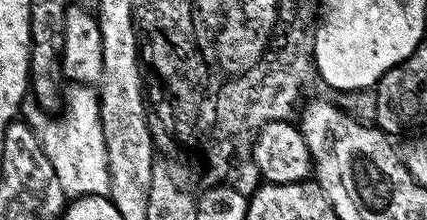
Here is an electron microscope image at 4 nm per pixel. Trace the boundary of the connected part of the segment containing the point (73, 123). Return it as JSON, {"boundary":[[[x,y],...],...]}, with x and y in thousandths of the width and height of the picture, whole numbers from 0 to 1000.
{"boundary":[[[173,382],[162,395],[150,464],[150,505],[164,536],[126,536],[136,527],[119,527],[80,473],[63,477],[56,500],[56,550],[80,591],[112,727],[122,727],[122,764],[131,764],[131,818],[141,818],[141,855],[164,909],[208,882],[255,886],[258,873],[253,691],[244,655],[230,450],[232,432],[213,395]]]}

